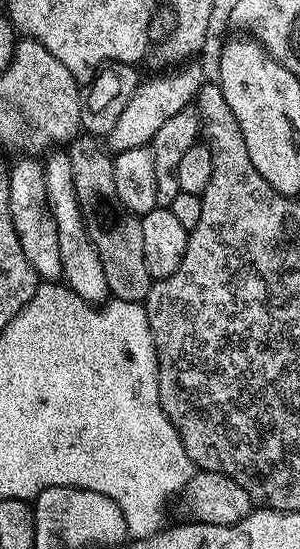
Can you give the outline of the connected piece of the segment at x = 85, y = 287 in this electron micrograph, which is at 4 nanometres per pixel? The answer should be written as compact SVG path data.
M57 148L48 155L49 159L44 159L45 183L47 184L47 208L51 213L53 223L57 228L59 236L59 256L61 260L61 274L64 285L76 292L76 294L90 304L104 304L110 301L111 295L107 284L107 275L103 273L103 264L99 261L99 252L95 252L95 244L89 239L88 232L85 231L85 221L79 208L79 200L75 196L75 172L71 172L71 156L68 149Z

